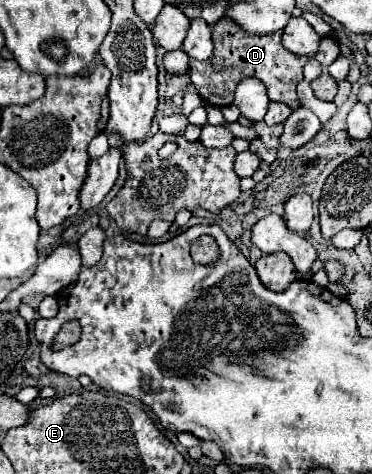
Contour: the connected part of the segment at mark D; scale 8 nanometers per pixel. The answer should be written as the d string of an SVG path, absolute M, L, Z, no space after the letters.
M221 18L213 26L213 56L205 62L191 60L189 62L189 76L193 86L197 88L199 96L211 106L229 106L233 102L233 92L239 80L245 76L259 78L269 92L273 102L283 102L291 110L297 110L299 98L295 96L297 84L303 80L303 67L308 60L307 56L297 56L281 44L281 32L273 34L247 34L231 20Z

